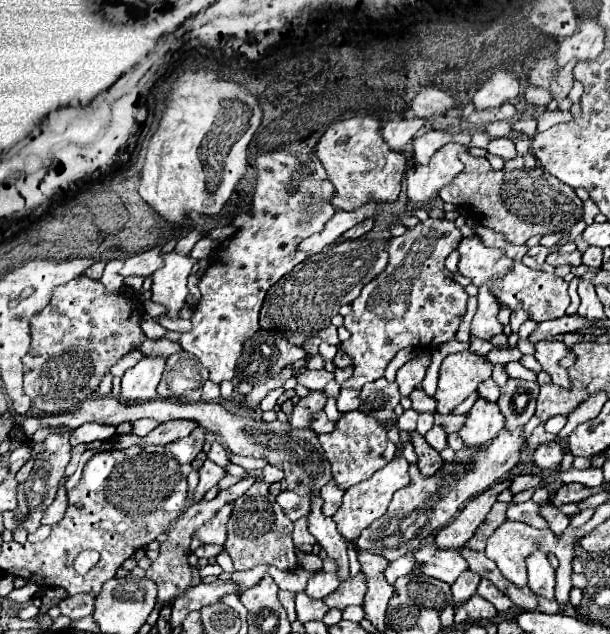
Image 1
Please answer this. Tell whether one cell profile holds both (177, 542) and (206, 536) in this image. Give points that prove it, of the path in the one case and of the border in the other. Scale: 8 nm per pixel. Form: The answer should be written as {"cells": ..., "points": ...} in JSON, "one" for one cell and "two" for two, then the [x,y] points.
{"cells":"two","points":[[194,534],[197,528],[211,520],[225,504],[232,503]]}

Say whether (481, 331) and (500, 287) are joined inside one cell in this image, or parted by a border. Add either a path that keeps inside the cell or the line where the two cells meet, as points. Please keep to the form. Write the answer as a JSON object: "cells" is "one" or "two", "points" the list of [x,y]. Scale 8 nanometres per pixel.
{"cells":"two","points":[[479,287],[487,285],[490,288],[491,294],[499,301],[500,308]]}

